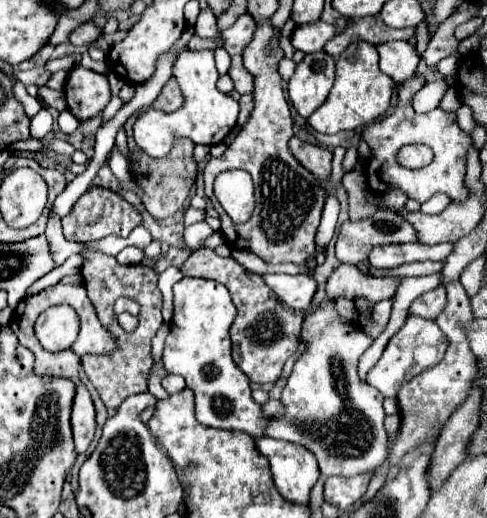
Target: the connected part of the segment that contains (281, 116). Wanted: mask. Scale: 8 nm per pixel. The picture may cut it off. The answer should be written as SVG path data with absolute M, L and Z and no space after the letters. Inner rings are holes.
M269 20L263 26L257 26L253 42L243 54L245 68L255 76L255 110L251 112L247 124L227 146L221 158L211 158L203 170L205 194L211 198L215 210L221 218L221 234L225 244L231 250L251 250L265 264L293 262L305 264L305 260L315 254L315 232L321 220L321 210L325 204L325 190L317 178L305 170L289 150L289 140L293 138L293 118L283 94L281 76L277 72L277 62L283 58L283 52L277 46L279 34L271 28ZM267 44L273 44L271 58L267 58ZM241 168L247 170L255 184L255 212L249 222L235 224L225 214L221 204L213 196L213 180L219 172Z

